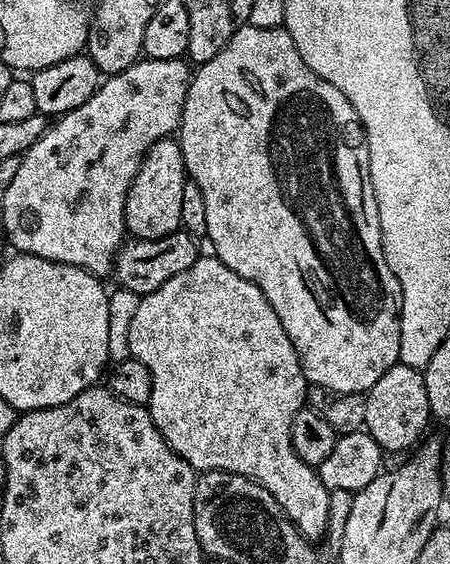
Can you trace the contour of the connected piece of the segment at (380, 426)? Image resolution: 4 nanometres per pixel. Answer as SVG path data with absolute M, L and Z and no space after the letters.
M401 362L394 364L384 378L380 378L380 382L376 382L376 386L365 393L365 398L364 428L382 447L383 453L402 452L410 447L413 449L427 435L426 427L432 424L432 417L428 406L428 390L424 390L424 378L419 369Z

